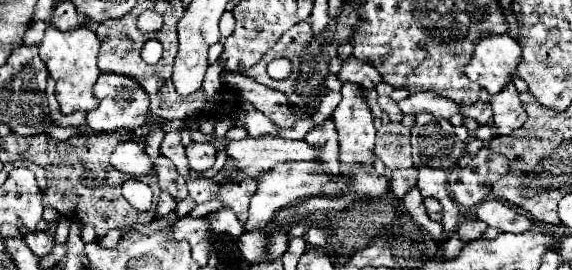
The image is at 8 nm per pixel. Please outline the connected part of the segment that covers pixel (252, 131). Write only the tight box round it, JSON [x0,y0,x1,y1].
[245,111,277,137]

